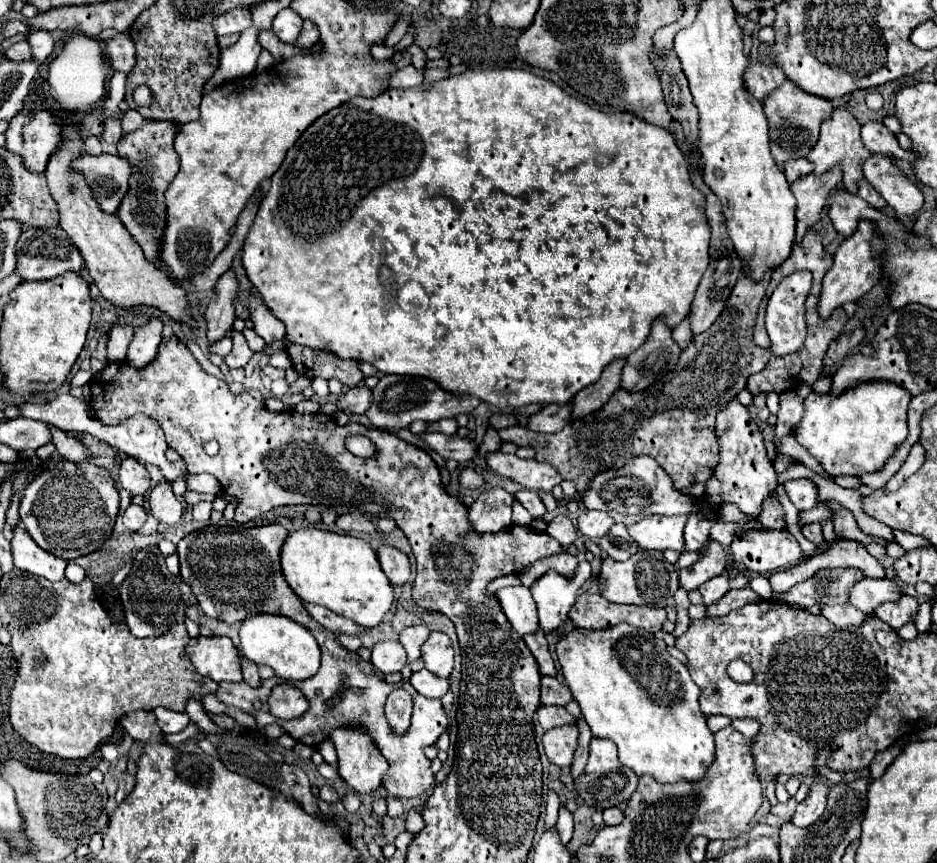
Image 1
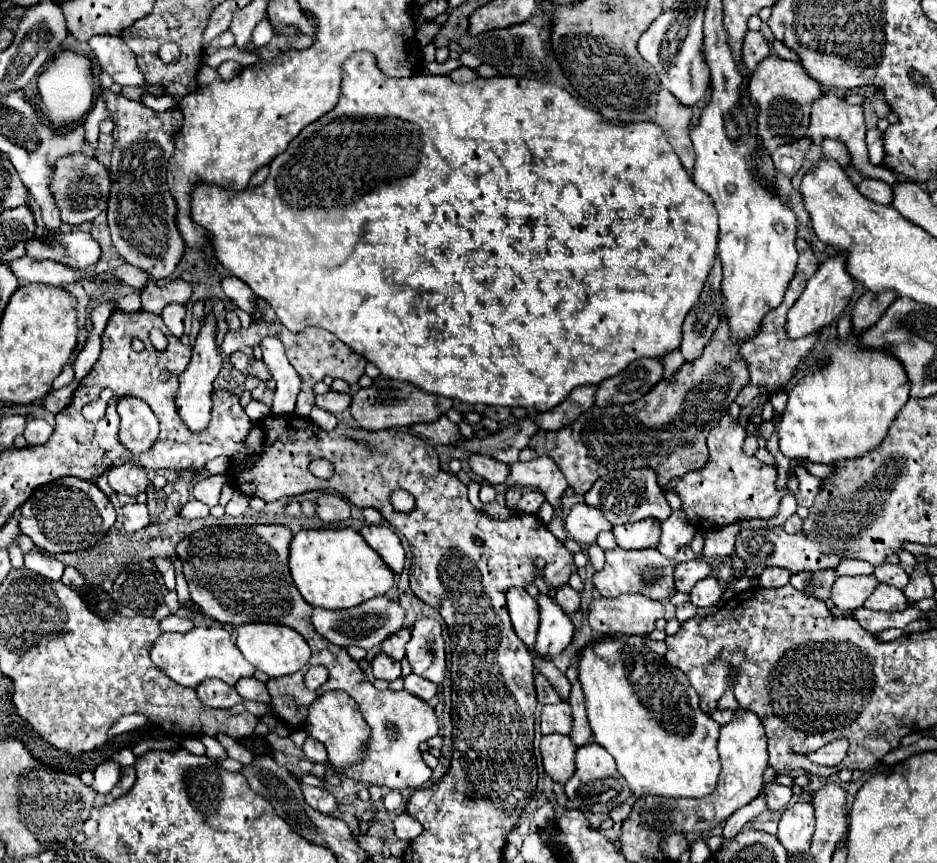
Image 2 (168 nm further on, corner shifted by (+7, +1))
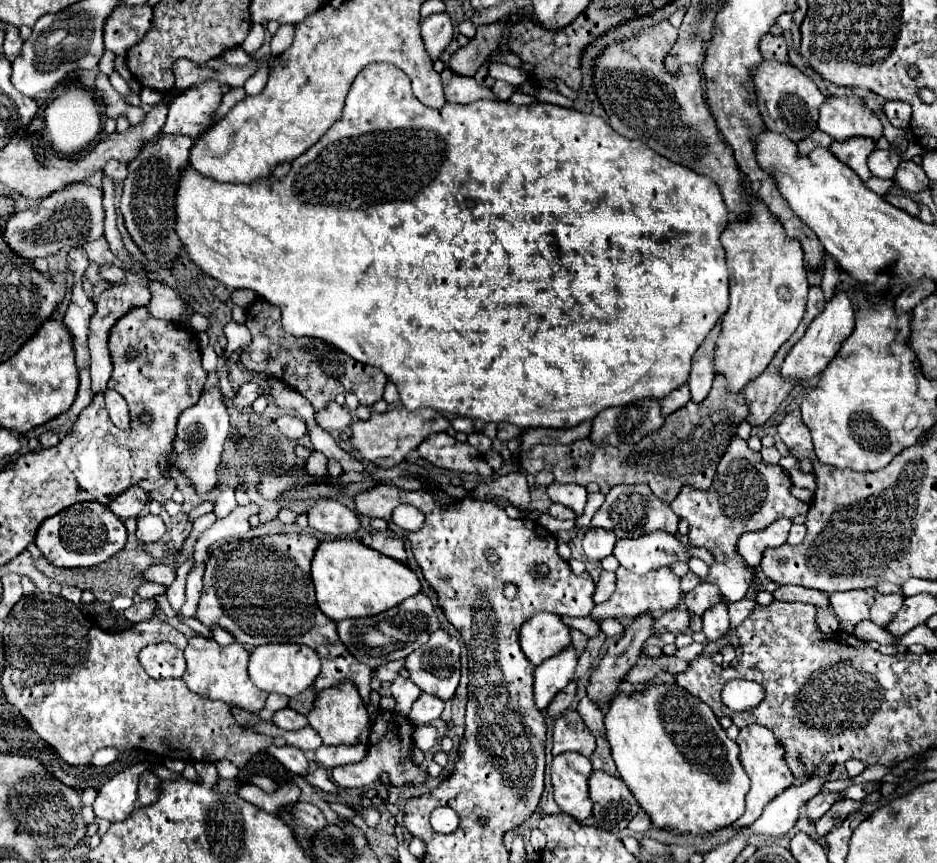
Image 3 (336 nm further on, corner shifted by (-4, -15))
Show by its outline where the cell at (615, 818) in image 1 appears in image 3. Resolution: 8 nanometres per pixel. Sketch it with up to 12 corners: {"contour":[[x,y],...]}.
{"contour":[[639,810],[629,822],[629,830],[645,832],[649,830],[651,818]]}

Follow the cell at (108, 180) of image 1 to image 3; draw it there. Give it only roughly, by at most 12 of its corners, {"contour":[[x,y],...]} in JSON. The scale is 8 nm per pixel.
{"contour":[[83,182],[13,214],[5,242],[47,258],[103,236],[101,190]]}

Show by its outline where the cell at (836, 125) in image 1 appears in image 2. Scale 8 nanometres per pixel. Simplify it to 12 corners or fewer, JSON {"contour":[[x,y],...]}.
{"contour":[[834,94],[812,104],[806,134],[814,144],[840,140],[866,178],[894,184],[866,154],[862,106]]}

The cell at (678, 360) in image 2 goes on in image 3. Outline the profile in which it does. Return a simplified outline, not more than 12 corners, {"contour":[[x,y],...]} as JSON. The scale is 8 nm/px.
{"contour":[[687,384],[665,396],[661,404],[663,416],[683,408],[689,402]]}

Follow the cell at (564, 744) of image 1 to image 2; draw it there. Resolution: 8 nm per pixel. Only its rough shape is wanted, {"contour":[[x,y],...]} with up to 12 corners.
{"contour":[[564,734],[540,740],[546,774],[564,784],[576,746]]}

